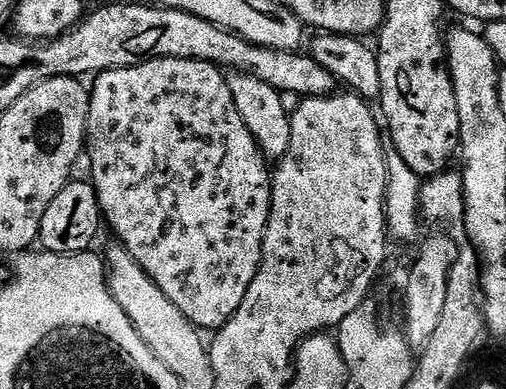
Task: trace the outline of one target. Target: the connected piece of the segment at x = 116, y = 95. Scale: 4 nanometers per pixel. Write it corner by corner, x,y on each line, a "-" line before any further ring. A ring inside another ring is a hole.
149,58
147,62
142,62
138,66
125,66
124,68
116,68
115,70
103,70
101,74
93,79
90,91
90,107
88,108
88,116
86,117
86,149
85,153
90,154
90,174
89,181
94,183
94,191
98,197
98,203
102,209
102,217
105,225
110,226
110,230
115,234
117,241
128,252
132,252
132,256
136,260
136,264
140,264
140,268
144,268
144,272
148,272
148,276
160,288
160,292
164,292
164,296
168,296
168,300
172,300
172,304
176,304
176,308
180,308
180,312
184,312
184,316
190,322
191,326
199,331
216,332
224,324
228,324
228,320
232,320
232,316
236,316
236,308
240,308
240,303
244,301
244,295
247,294
248,288
252,284
252,280
256,276
256,272
262,263
262,245
264,244
264,232
268,224
268,216
270,215
270,187
272,185
272,170
268,165
268,159
262,155
261,148
256,144
256,140
252,136
252,132
248,132
248,124
244,124
244,119
240,116
240,112
236,112
236,100
232,100
232,92
226,83
227,75
223,73
219,67
213,62
198,62
194,58

